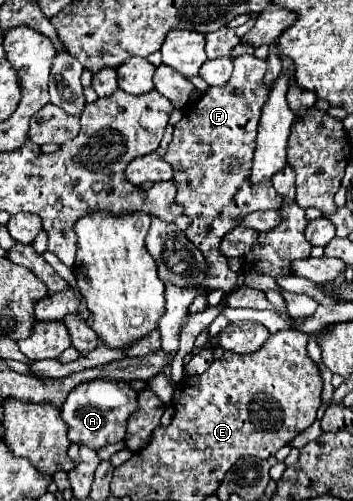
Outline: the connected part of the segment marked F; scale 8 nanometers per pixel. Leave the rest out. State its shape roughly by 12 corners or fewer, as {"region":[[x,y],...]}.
{"region":[[233,56],[227,84],[183,110],[165,160],[203,290],[237,286],[219,244],[279,210],[249,184],[267,62]]}

